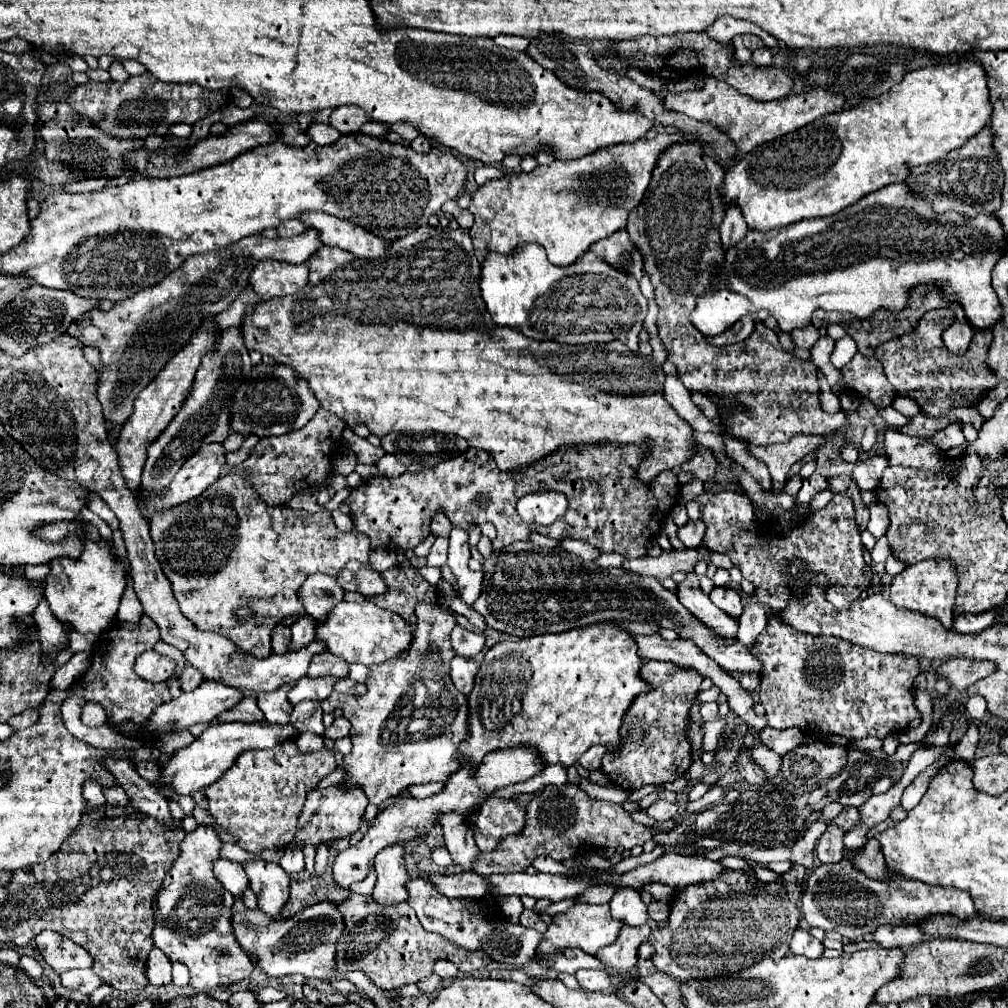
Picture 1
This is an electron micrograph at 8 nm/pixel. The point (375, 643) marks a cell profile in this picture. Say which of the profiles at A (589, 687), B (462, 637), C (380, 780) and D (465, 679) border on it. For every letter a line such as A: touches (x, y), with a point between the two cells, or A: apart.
A: apart
B: apart
C: touches (398, 655)
D: apart

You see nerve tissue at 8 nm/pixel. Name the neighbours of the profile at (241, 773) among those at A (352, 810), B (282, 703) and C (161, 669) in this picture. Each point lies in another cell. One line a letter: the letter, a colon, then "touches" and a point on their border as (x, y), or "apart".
A: touches (299, 814)
B: apart
C: apart

